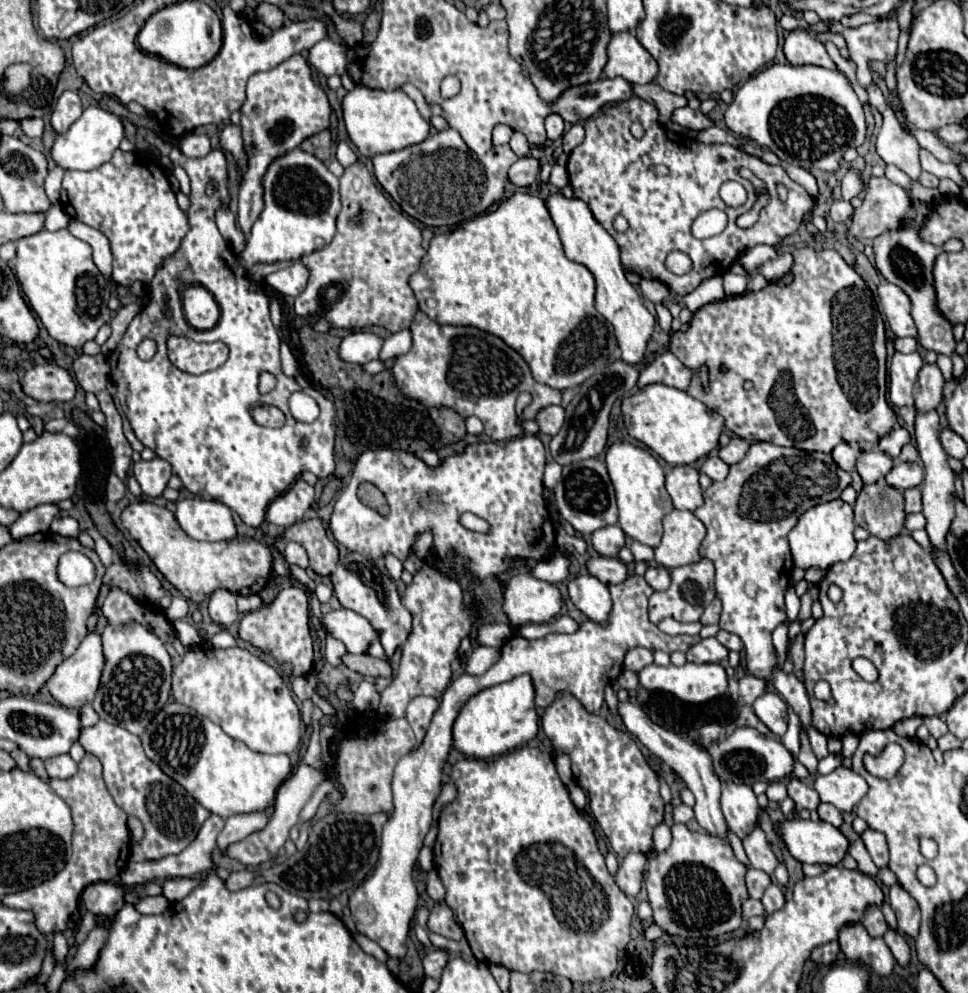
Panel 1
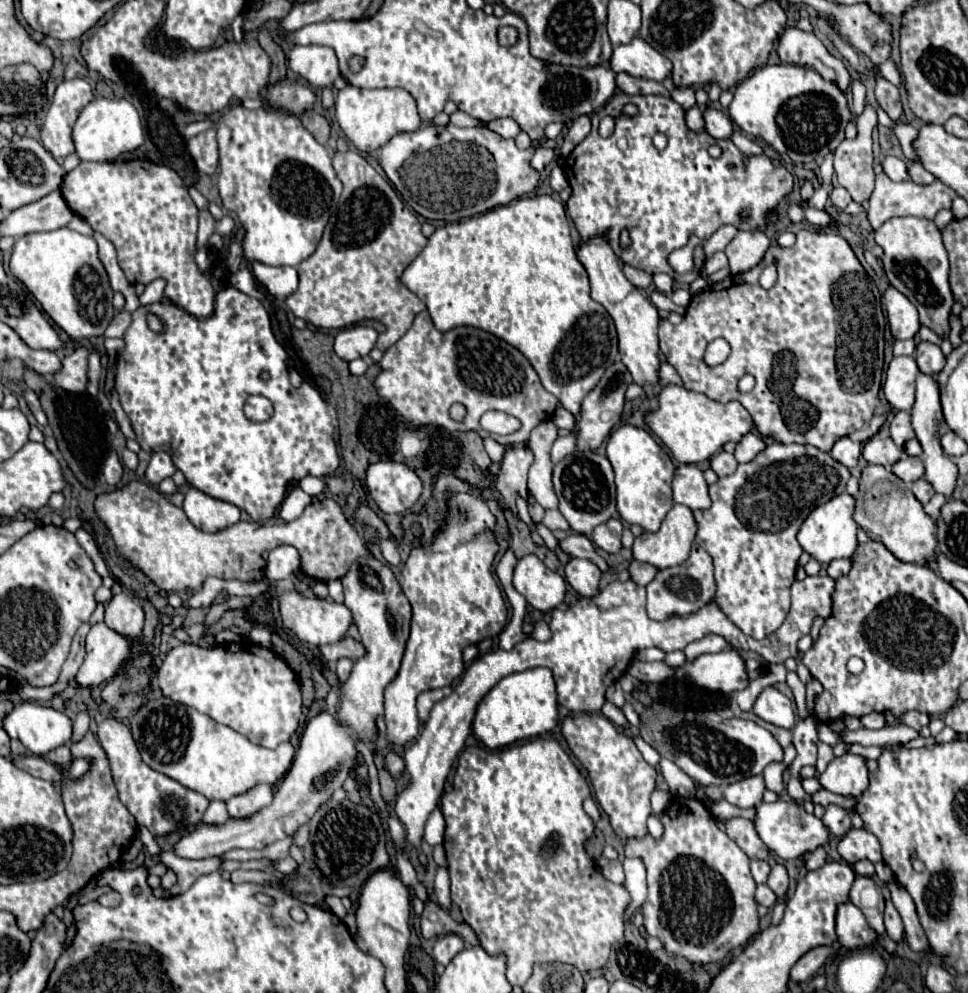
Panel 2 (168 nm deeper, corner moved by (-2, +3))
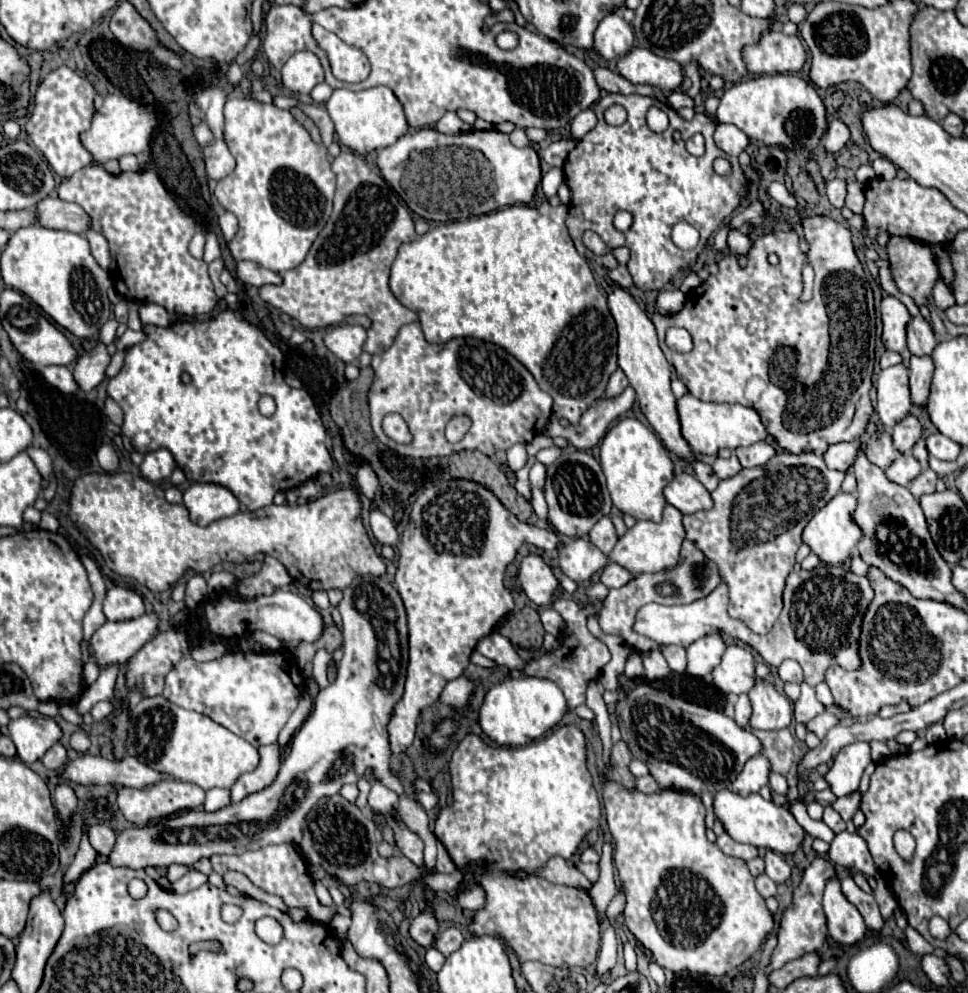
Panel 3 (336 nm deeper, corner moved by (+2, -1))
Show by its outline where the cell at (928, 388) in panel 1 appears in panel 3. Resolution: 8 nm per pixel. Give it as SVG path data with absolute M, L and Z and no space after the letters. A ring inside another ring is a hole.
M912 317L908 323L908 349L912 355L924 357L930 355L932 349L938 345L938 339L932 327L924 321L924 317Z

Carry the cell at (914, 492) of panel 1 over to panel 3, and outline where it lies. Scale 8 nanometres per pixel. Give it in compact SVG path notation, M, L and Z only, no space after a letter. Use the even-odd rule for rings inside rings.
M926 469L926 471L922 471L916 479L910 481L908 489L910 489L910 493L912 493L916 499L920 499L922 495L934 493L936 481L938 481L938 475L936 475L932 469Z

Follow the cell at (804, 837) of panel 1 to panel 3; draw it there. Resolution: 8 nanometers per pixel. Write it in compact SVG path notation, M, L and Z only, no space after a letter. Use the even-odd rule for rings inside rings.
M724 789L714 795L714 813L724 823L726 833L738 843L764 847L780 855L796 853L804 843L804 829L798 825L794 815L788 809L762 799L758 793L742 797Z

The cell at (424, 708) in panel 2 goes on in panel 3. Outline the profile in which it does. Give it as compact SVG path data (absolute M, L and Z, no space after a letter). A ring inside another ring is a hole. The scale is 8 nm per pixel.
M462 675L462 677L446 683L446 687L440 695L440 703L450 705L454 709L462 709L468 705L472 691L474 691L474 683Z

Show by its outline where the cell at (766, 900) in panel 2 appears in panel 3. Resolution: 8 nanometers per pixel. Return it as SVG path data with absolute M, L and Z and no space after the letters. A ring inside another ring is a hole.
M760 875L760 877L756 879L756 889L758 889L758 893L760 893L764 899L776 895L776 885L774 885L774 881L772 881L768 875Z

